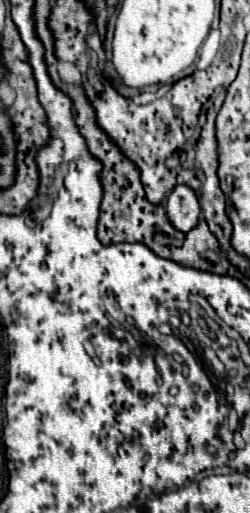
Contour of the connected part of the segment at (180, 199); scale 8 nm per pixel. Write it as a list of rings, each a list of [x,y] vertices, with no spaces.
[[[188,185],[174,187],[166,197],[166,215],[178,231],[192,231],[200,219],[200,203],[196,193]]]

